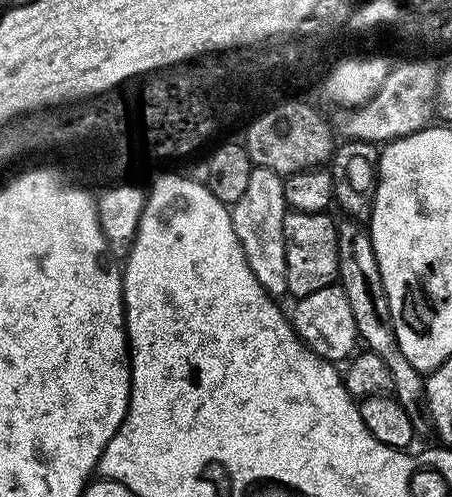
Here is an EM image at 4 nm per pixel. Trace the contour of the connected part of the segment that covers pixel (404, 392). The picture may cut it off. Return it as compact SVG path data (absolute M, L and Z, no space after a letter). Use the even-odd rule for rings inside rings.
M344 219L338 223L338 276L340 286L345 289L349 305L352 306L359 340L367 350L376 353L384 361L384 365L388 366L393 381L392 393L397 402L404 406L411 417L417 416L424 403L425 380L406 360L398 345L375 249L371 244L369 232L355 220Z

